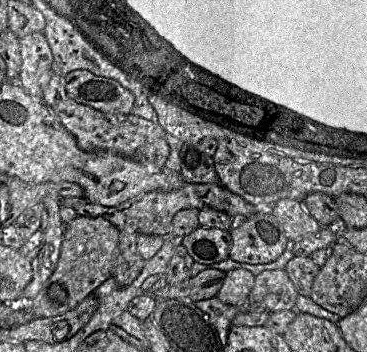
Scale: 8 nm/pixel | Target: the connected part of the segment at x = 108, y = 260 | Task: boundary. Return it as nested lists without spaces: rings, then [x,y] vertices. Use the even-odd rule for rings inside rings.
[[[78,216],[66,225],[57,266],[30,303],[33,316],[46,318],[68,312],[111,277],[118,256],[119,232],[113,224],[103,218]]]

